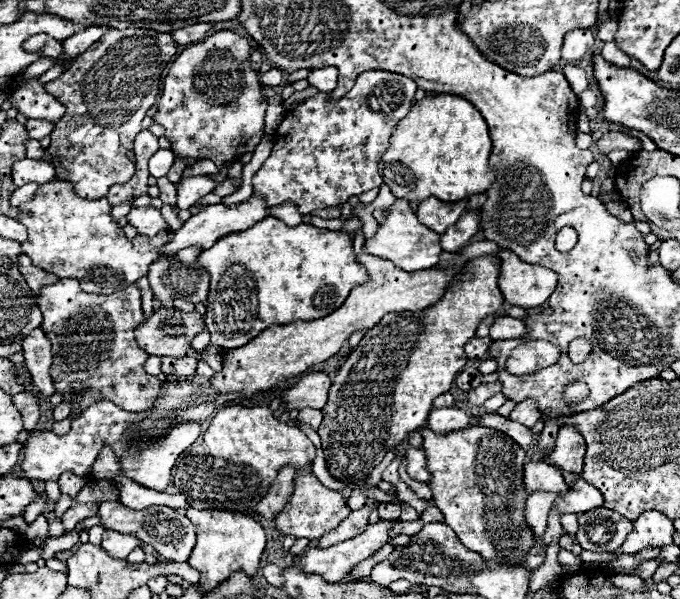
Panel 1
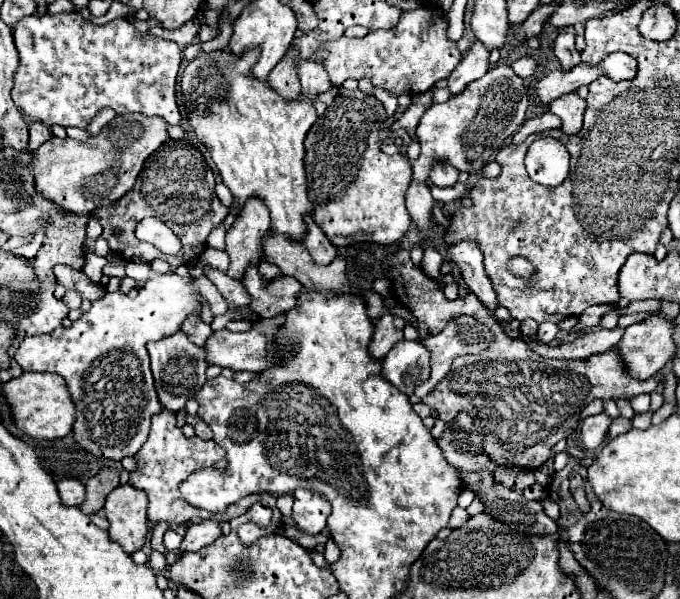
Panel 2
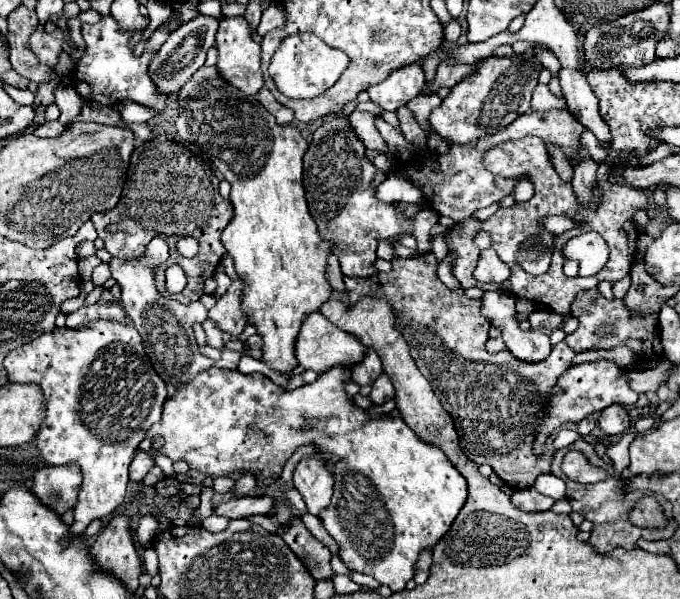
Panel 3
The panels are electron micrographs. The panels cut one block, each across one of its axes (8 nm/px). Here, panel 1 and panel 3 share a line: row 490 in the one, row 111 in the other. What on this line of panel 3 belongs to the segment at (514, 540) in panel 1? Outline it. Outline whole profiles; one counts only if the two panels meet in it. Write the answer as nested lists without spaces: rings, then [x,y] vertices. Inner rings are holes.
[[[488,56],[476,62],[470,76],[450,88],[448,98],[432,110],[430,124],[450,144],[470,144],[482,134],[494,134],[530,108],[530,98],[542,68],[544,66],[536,56]]]

